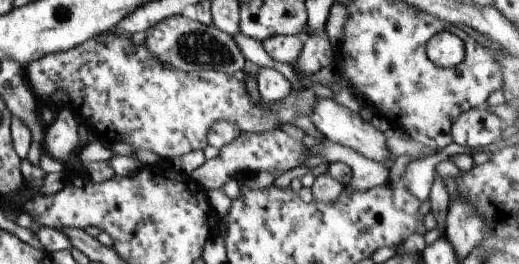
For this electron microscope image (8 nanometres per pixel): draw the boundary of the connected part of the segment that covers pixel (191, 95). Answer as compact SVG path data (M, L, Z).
M117 26L68 51L48 53L24 68L29 85L40 101L44 101L58 90L66 92L70 99L68 106L71 107L79 125L84 127L90 136L94 135L102 143L128 143L135 149L149 150L161 158L169 159L203 150L208 145L210 127L220 119L232 120L232 123L240 127L241 132L266 133L281 129L282 124L294 125L294 119L298 115L311 118L318 97L311 92L311 82L307 76L330 65L333 54L328 34L325 31L314 31L312 37L306 38L301 54L292 63L302 89L298 93L290 89L290 93L282 101L266 103L261 100L259 105L254 103L246 91L245 81L237 79L234 74L204 69L184 72L162 65L144 45L133 44L131 35Z

